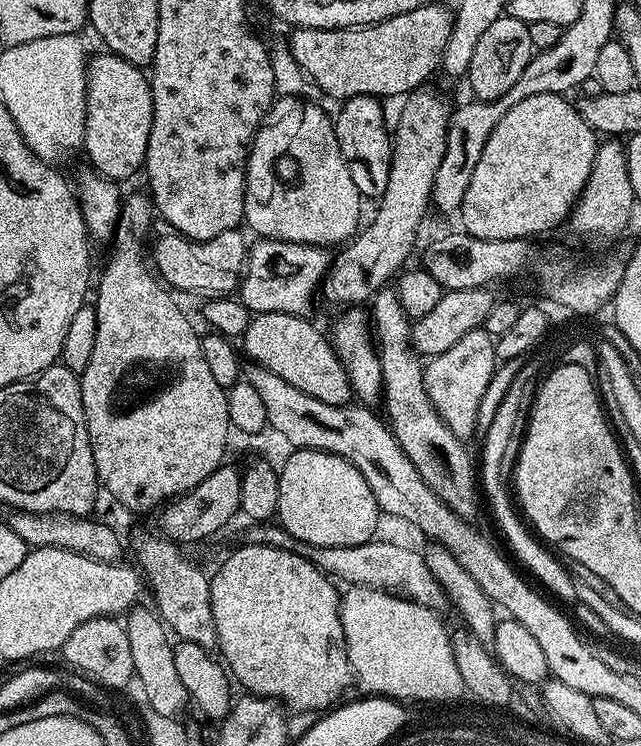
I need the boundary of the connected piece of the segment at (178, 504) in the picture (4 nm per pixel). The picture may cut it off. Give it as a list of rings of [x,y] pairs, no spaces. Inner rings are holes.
[[[228,467],[216,468],[214,474],[210,474],[210,478],[202,478],[198,486],[194,486],[186,494],[176,497],[175,500],[169,500],[167,504],[163,505],[155,517],[157,518],[155,527],[159,535],[180,546],[196,544],[199,540],[214,535],[219,528],[226,527],[235,516],[238,516],[241,473]]]

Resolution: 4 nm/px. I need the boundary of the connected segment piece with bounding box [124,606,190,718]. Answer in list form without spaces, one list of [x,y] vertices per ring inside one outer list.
[[[143,606],[131,609],[125,617],[124,625],[130,643],[130,654],[133,655],[134,674],[146,687],[150,708],[162,716],[179,717],[184,708],[189,707],[190,701],[186,688],[179,681],[178,670],[175,669],[174,646],[167,627],[153,609],[148,610]]]

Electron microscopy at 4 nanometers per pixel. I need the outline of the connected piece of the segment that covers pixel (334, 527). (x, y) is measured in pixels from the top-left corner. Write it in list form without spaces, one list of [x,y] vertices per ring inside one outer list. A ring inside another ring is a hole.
[[[297,448],[279,469],[278,524],[296,540],[314,547],[354,547],[377,535],[376,523],[382,520],[380,507],[366,486],[366,478],[349,460],[329,452]]]

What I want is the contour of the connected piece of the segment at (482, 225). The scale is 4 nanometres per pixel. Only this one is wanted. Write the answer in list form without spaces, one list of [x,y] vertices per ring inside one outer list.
[[[534,94],[518,102],[502,122],[494,126],[482,150],[482,158],[478,158],[478,166],[474,166],[466,198],[458,213],[458,219],[464,223],[461,224],[463,231],[483,240],[522,240],[548,232],[563,220],[565,223],[590,178],[597,147],[597,133],[584,121],[579,107],[563,95]]]

